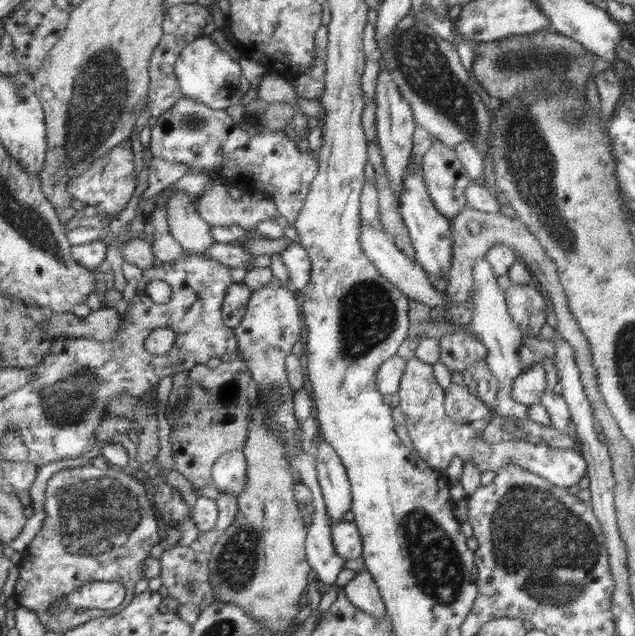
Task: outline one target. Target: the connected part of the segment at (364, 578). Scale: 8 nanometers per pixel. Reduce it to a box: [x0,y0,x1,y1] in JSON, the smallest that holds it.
[342,568,387,617]

